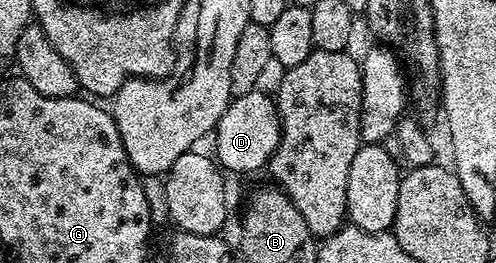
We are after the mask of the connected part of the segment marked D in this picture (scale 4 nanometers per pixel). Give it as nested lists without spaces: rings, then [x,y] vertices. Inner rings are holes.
[[[263,89],[235,96],[216,123],[215,139],[214,155],[225,172],[256,171],[259,167],[261,170],[280,140],[280,114],[276,112],[275,98]]]

